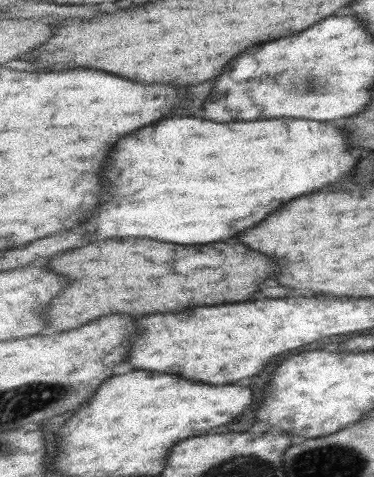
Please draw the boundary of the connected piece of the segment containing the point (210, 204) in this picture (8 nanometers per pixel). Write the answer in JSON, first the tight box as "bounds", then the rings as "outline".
{"bounds":[82,118,354,244],"outline":[[[166,118],[158,122],[156,126],[148,126],[128,138],[120,140],[120,146],[116,146],[116,154],[112,154],[112,162],[108,162],[106,170],[106,182],[110,184],[108,194],[104,196],[104,206],[96,212],[96,218],[92,216],[88,222],[84,222],[82,232],[90,232],[96,226],[96,236],[94,238],[152,238],[152,240],[162,240],[162,242],[172,242],[172,244],[210,244],[210,242],[222,242],[228,236],[236,236],[244,230],[250,230],[258,226],[262,220],[266,220],[272,212],[280,210],[286,206],[290,200],[296,200],[300,196],[314,194],[322,188],[328,188],[340,180],[346,180],[354,174],[354,156],[350,154],[348,146],[348,134],[332,124],[326,122],[312,122],[312,120],[292,120],[292,118],[274,118],[274,120],[258,120],[258,122],[228,122],[228,124],[218,124],[210,120],[198,120],[198,118]]]}

